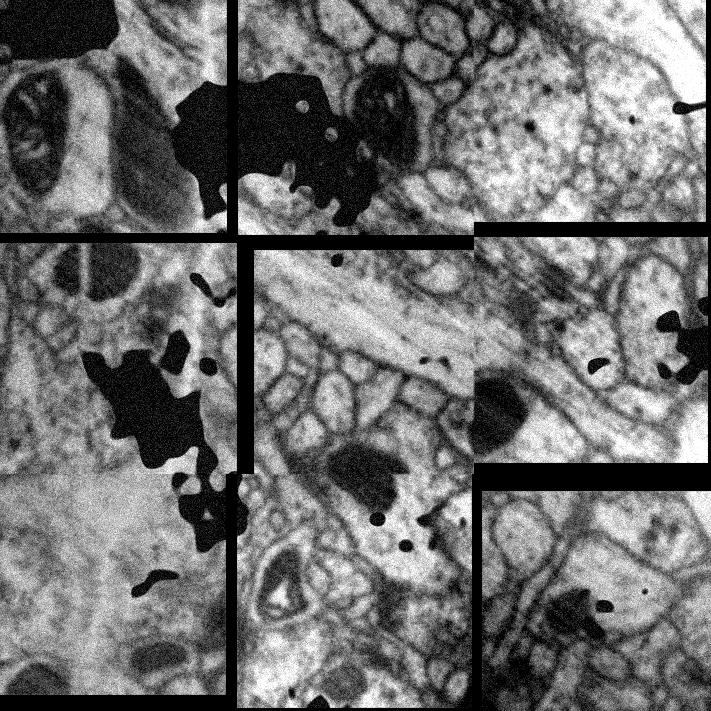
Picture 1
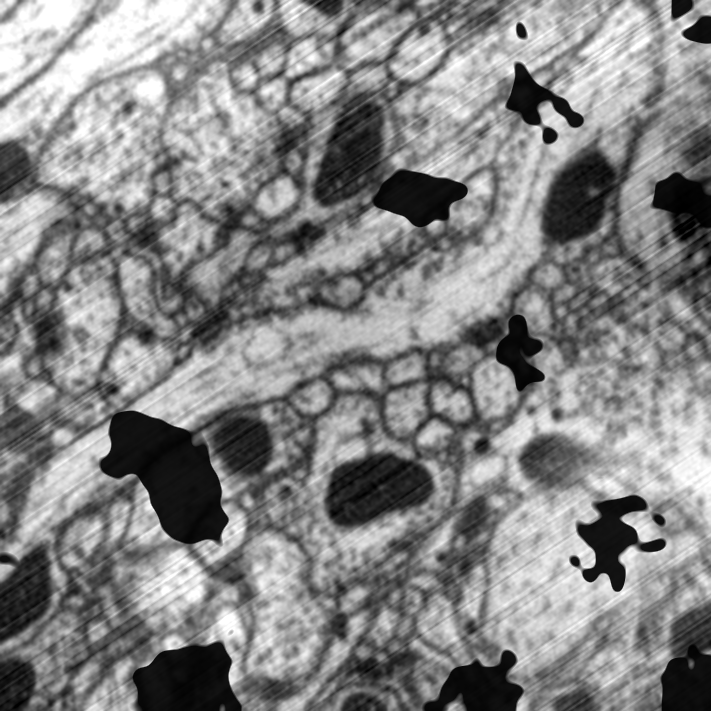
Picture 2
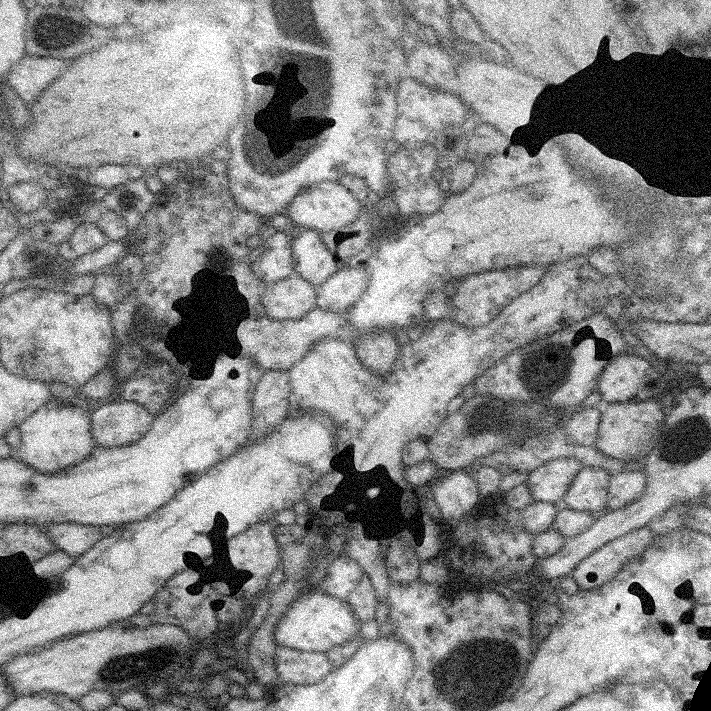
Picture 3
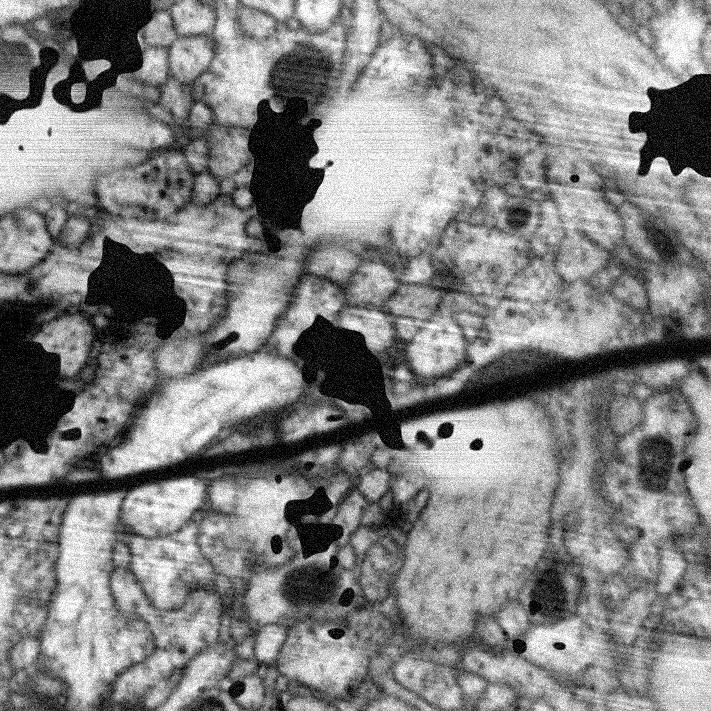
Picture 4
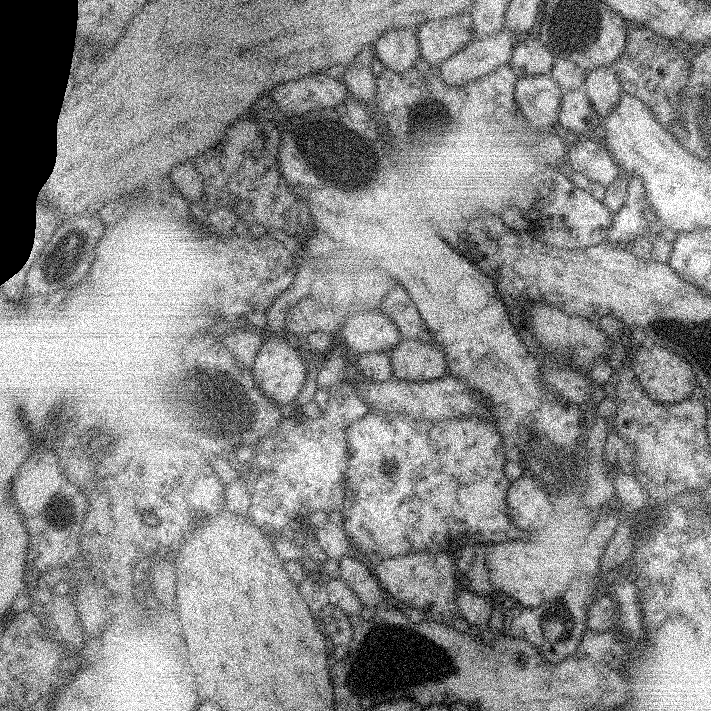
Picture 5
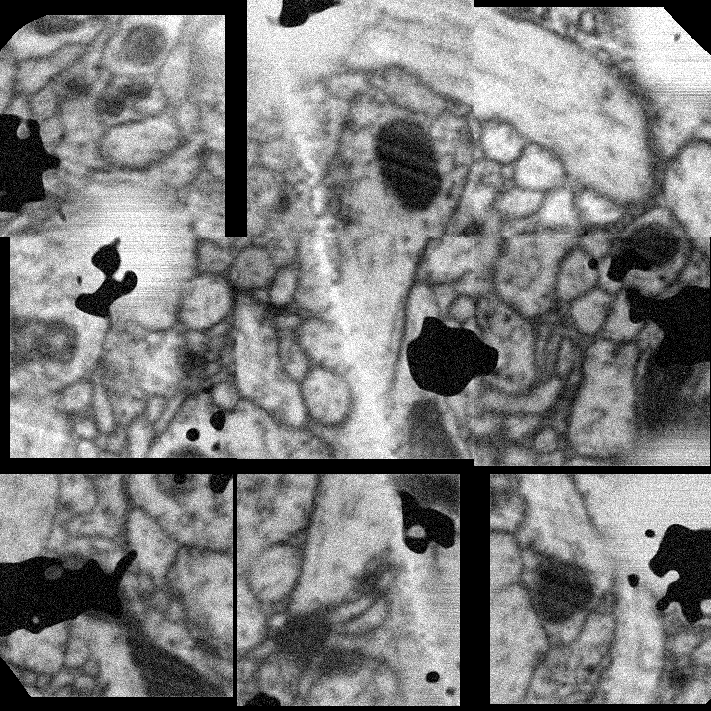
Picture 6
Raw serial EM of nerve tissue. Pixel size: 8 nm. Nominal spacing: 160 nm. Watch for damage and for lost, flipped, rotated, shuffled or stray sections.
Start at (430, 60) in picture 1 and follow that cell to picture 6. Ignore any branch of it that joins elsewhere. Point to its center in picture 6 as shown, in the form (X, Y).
(579, 276)

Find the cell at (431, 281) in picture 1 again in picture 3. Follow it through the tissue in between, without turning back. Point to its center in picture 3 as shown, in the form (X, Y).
(377, 351)

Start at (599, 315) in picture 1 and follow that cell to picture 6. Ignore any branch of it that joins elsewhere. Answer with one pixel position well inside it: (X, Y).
(494, 558)

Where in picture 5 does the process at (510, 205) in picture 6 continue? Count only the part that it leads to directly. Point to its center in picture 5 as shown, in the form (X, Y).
(483, 55)

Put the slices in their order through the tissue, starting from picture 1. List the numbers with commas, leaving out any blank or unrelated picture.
1, 2, 3, 4, 5, 6

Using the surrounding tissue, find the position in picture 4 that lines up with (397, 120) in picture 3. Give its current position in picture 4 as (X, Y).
(527, 275)

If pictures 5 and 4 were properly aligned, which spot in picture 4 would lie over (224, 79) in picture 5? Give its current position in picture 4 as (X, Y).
(500, 52)

